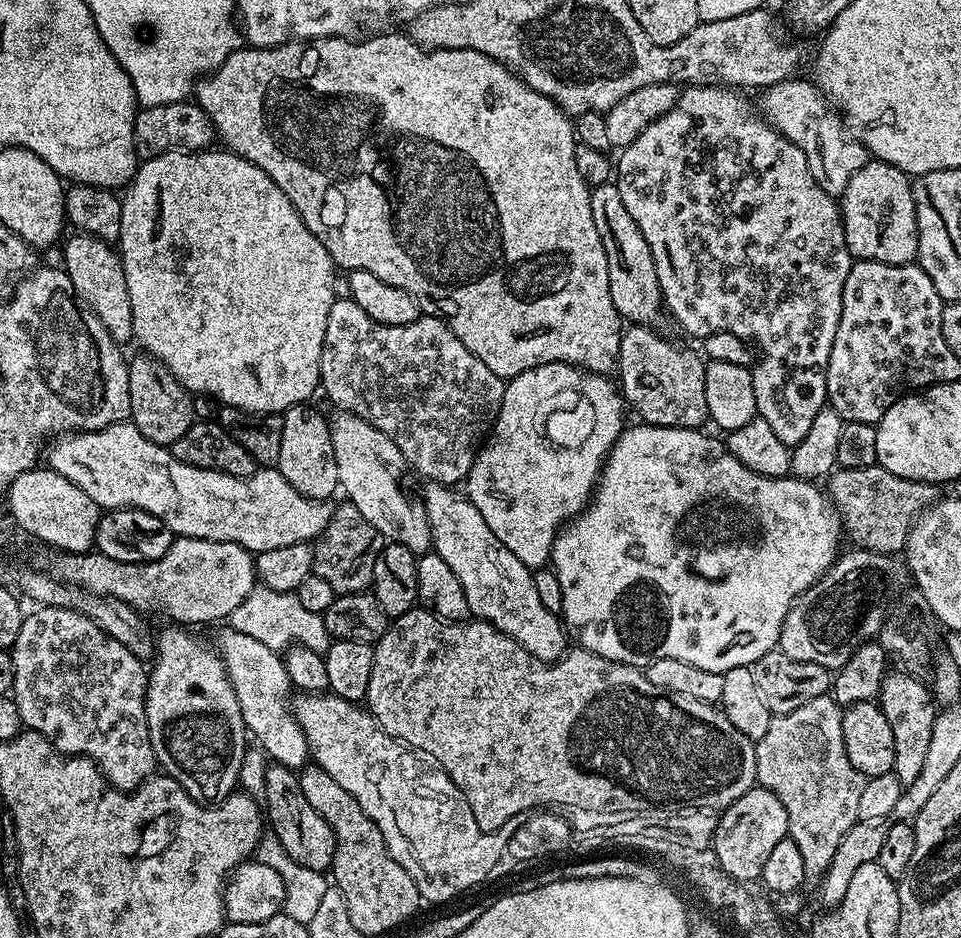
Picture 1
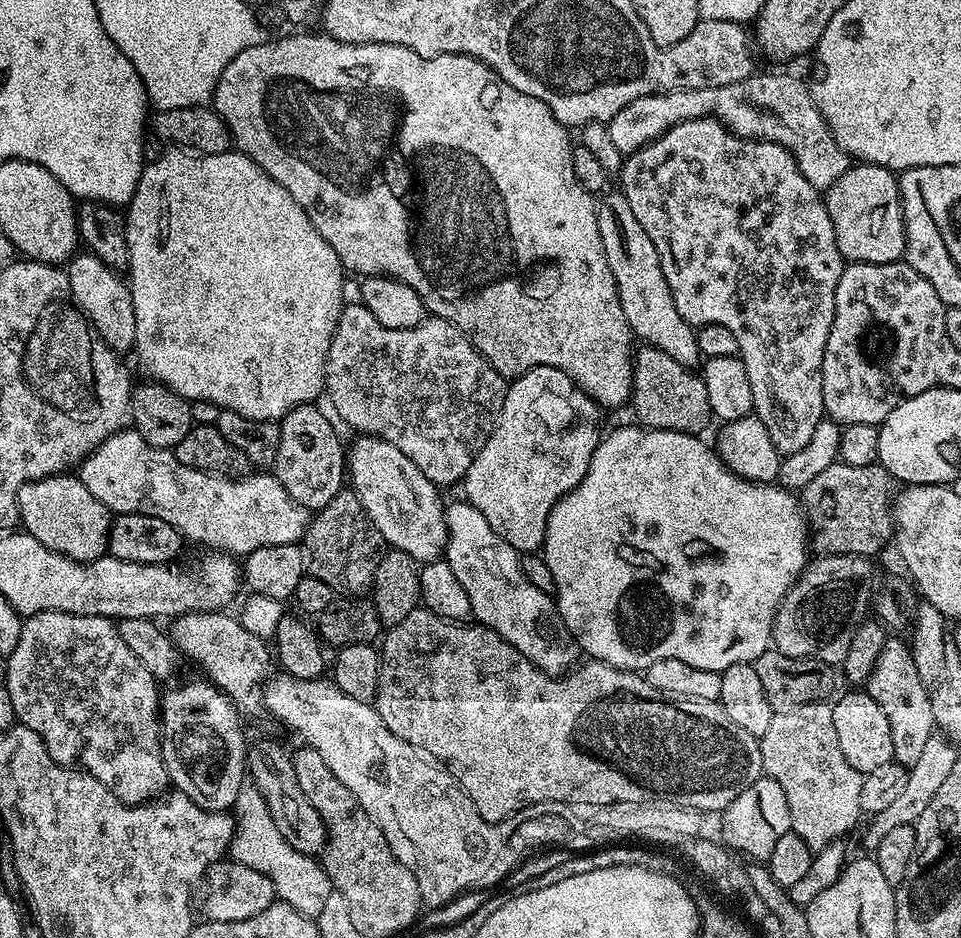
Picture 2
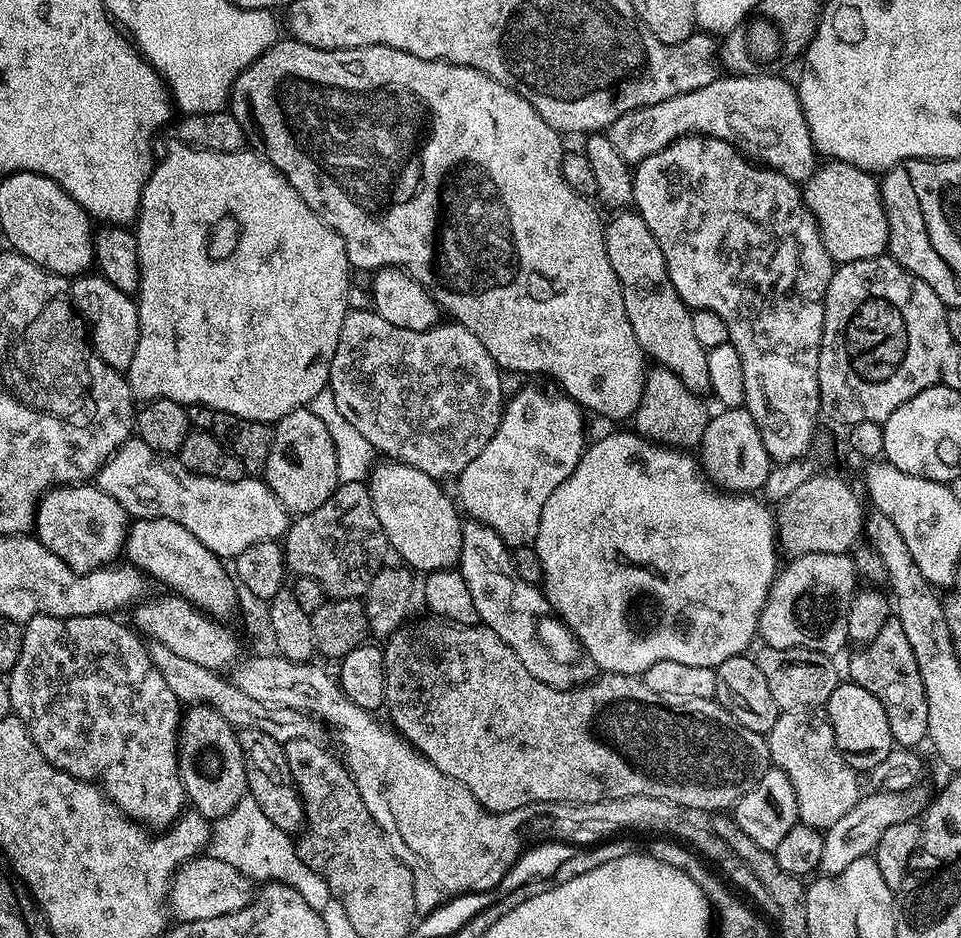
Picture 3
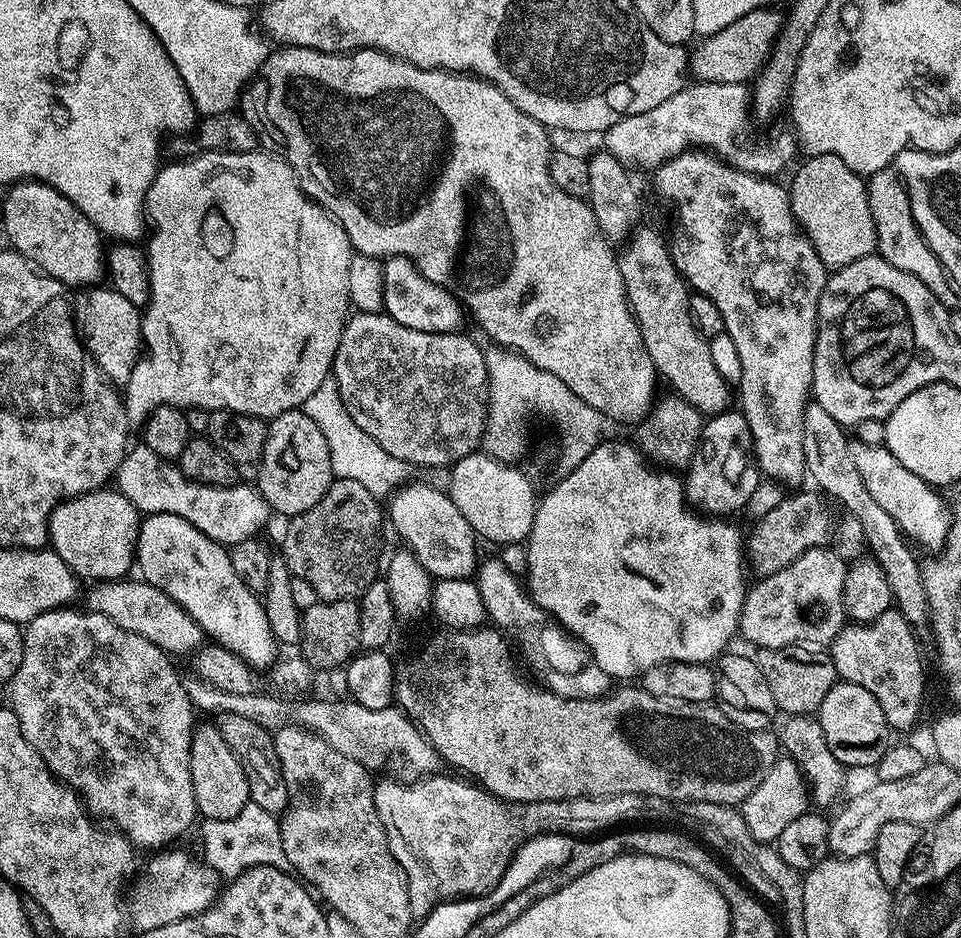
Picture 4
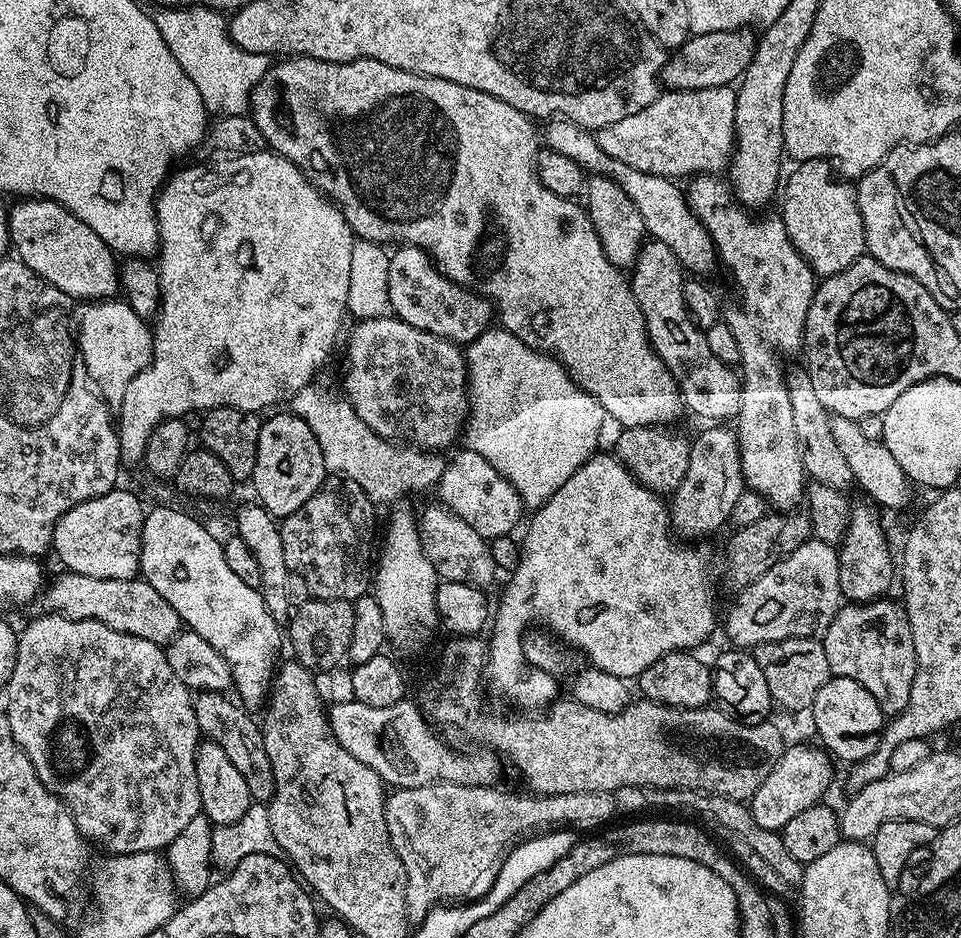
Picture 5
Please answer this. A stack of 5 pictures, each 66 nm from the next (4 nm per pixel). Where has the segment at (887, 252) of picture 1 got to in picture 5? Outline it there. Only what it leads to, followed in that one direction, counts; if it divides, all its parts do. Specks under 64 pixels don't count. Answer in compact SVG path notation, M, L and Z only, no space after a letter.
M802 160L795 167L796 169L789 176L787 173L786 179L783 181L782 191L778 196L778 204L780 200L778 215L786 226L786 234L790 238L790 242L794 242L798 254L802 254L802 258L806 258L806 262L817 277L833 276L846 270L846 266L853 264L866 252L866 230L862 226L862 210L858 208L856 189L851 183L845 182L843 179L835 180L832 177L833 165L829 161Z

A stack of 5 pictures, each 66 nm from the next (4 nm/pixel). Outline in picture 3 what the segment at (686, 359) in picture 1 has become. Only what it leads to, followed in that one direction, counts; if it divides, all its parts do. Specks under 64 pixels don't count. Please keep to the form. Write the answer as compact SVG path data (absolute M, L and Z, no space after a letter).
M652 366L647 369L644 378L644 389L640 405L636 407L634 417L635 431L647 440L654 440L657 444L666 444L670 448L692 450L699 445L702 434L706 434L706 426L710 419L710 411L703 404L701 397L692 392L668 368Z

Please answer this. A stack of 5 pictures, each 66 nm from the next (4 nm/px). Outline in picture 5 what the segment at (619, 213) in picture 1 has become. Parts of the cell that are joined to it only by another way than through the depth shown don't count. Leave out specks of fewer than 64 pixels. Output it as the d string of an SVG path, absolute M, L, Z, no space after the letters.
M645 239L636 263L630 269L630 283L642 310L652 348L680 387L680 396L689 413L708 420L704 422L728 422L740 408L742 380L729 365L714 358L710 346L706 346L702 329L690 318L682 298L685 279L686 270L678 262L674 250L670 250L666 242Z

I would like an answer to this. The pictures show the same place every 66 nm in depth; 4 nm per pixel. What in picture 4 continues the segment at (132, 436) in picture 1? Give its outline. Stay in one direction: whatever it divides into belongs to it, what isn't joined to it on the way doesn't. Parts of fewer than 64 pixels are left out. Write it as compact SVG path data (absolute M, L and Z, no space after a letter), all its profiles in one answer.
M143 446L129 447L124 461L118 466L114 477L115 487L136 507L141 514L178 514L186 518L190 526L198 526L206 538L231 546L243 540L253 539L264 528L270 517L268 503L255 487L239 482L230 487L204 484L192 480L180 472L173 461L164 460L154 450Z

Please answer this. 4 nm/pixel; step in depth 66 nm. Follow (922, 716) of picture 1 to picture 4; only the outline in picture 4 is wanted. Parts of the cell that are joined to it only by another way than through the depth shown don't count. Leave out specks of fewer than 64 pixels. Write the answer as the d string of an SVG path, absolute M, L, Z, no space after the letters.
M893 606L869 624L845 623L830 645L837 677L845 684L870 690L870 694L878 698L882 714L886 714L889 729L896 731L897 728L900 732L915 726L924 704L924 660L912 632L915 632L914 626Z

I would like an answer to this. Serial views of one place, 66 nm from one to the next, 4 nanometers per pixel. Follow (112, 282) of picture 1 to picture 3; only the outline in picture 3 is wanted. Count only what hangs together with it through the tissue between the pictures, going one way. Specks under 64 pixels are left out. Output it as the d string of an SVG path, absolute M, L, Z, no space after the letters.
M99 274L75 277L70 284L70 295L72 307L80 313L90 333L90 343L96 355L102 358L104 364L126 370L130 362L134 362L134 350L138 350L140 319L135 299L129 293L118 290L118 286L110 286L110 282Z

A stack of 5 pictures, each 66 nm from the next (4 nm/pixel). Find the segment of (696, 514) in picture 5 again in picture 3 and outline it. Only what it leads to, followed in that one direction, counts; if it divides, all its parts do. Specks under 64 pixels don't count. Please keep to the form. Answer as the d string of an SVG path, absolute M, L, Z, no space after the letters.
M725 408L709 419L698 445L698 463L717 488L737 494L756 494L763 489L774 462L762 446L762 434L747 408Z

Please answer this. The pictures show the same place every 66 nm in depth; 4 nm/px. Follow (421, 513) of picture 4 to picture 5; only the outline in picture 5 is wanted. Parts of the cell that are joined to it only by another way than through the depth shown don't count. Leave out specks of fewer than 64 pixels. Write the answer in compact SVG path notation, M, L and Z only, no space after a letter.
M435 506L419 513L418 527L424 553L430 558L441 581L462 582L466 586L487 589L488 583L498 576L498 569L491 556L489 541L462 516L455 516L449 508Z

